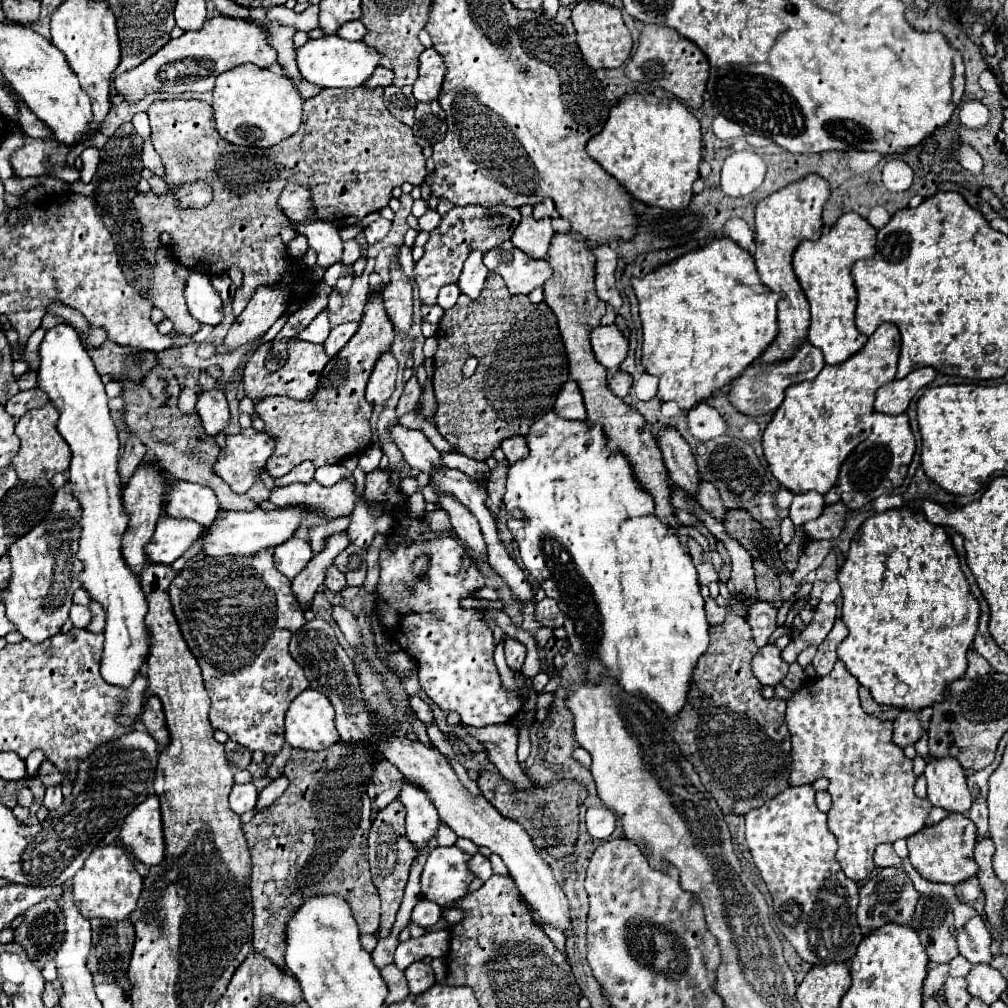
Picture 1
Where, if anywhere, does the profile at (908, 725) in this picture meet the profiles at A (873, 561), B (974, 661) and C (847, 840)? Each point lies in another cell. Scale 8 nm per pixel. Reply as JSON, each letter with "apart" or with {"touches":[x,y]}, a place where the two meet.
{"A":{"touches":[909,709]},"B":"apart","C":{"touches":[893,739]}}

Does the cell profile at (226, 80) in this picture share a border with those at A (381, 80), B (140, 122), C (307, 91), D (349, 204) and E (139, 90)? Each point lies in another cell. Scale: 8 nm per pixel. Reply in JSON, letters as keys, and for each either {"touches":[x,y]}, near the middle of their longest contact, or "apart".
{"A":"apart","B":"apart","C":{"touches":[295,89]},"D":{"touches":[251,145]},"E":{"touches":[234,68]}}

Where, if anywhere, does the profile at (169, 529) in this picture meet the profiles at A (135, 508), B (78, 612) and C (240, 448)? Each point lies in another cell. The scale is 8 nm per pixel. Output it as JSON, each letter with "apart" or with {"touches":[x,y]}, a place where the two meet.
{"A":{"touches":[150,538]},"B":"apart","C":"apart"}

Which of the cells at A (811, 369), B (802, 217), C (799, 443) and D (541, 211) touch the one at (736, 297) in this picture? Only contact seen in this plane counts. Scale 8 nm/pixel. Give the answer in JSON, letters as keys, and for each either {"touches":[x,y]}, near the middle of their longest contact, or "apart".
{"A":{"touches":[741,373]},"B":{"touches":[776,303]},"C":"apart","D":"apart"}

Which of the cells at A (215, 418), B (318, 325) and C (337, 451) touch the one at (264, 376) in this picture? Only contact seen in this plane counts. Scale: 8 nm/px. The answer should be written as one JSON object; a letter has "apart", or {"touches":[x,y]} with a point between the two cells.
{"A":"apart","B":{"touches":[308,341]},"C":{"touches":[294,398]}}

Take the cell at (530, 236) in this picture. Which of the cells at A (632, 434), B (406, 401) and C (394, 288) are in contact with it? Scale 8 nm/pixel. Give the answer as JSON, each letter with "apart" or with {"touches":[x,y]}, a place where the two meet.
{"A":{"touches":[549,245]},"B":"apart","C":"apart"}

